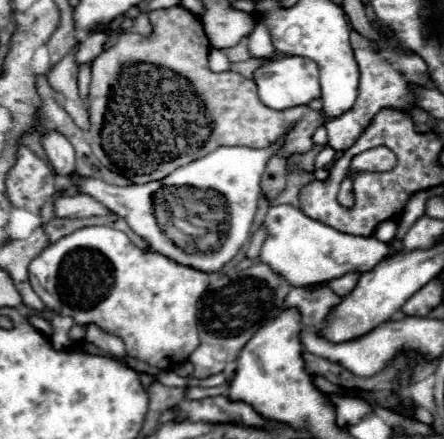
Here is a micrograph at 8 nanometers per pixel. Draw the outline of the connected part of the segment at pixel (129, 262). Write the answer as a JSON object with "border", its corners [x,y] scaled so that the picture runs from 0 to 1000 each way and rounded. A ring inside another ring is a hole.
{"border":[[[191,517],[106,558],[70,595],[65,640],[106,704],[164,722],[187,745],[214,736],[268,763],[295,813],[345,836],[390,841],[448,786],[444,690],[471,649],[471,626],[304,563],[277,526]]]}

